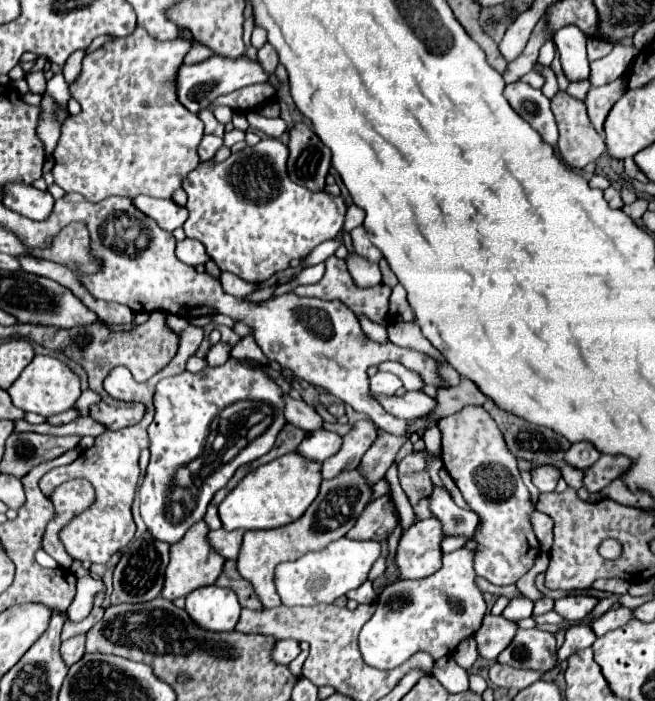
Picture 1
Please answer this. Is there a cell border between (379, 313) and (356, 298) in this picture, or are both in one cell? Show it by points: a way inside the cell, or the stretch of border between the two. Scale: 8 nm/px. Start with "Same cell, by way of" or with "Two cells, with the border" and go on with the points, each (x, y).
Same cell, by way of (383, 309), (368, 298)

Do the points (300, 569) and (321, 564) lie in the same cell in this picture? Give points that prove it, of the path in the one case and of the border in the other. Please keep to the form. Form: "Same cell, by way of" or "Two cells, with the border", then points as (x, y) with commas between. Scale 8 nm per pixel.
Same cell, by way of (311, 561)

